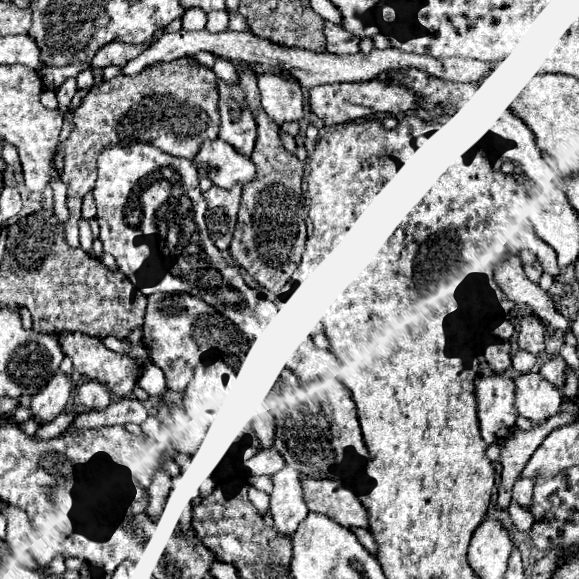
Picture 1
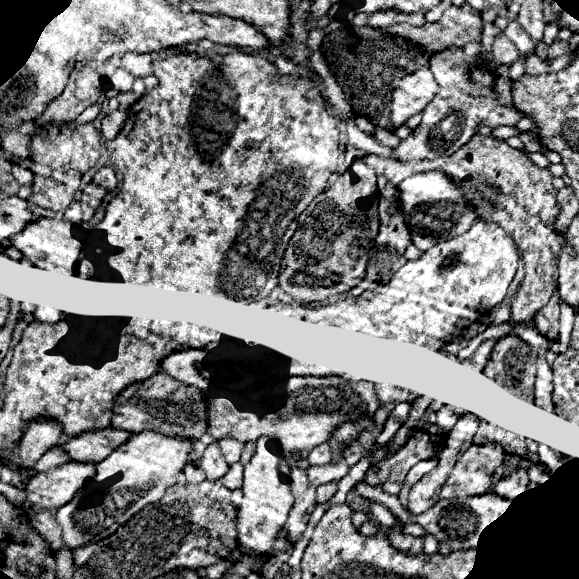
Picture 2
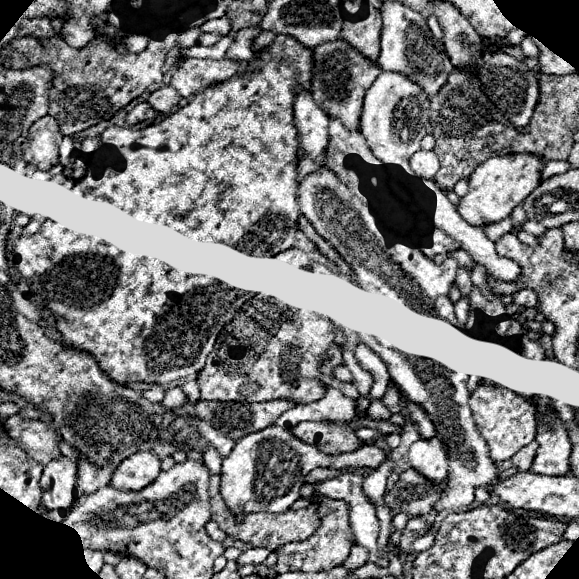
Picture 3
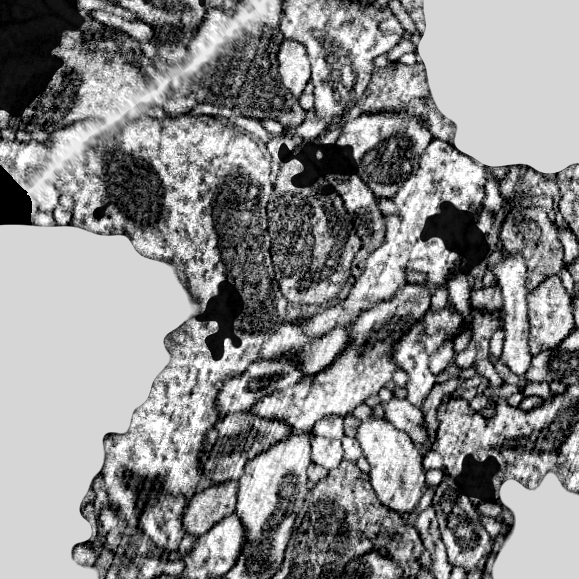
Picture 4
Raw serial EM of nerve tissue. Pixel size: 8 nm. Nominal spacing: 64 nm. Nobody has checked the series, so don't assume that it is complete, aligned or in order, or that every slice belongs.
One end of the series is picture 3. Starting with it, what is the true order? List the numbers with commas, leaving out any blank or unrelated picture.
3, 4, 2, 1

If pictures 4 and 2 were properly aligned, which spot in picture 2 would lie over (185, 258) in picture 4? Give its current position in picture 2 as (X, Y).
(215, 196)

